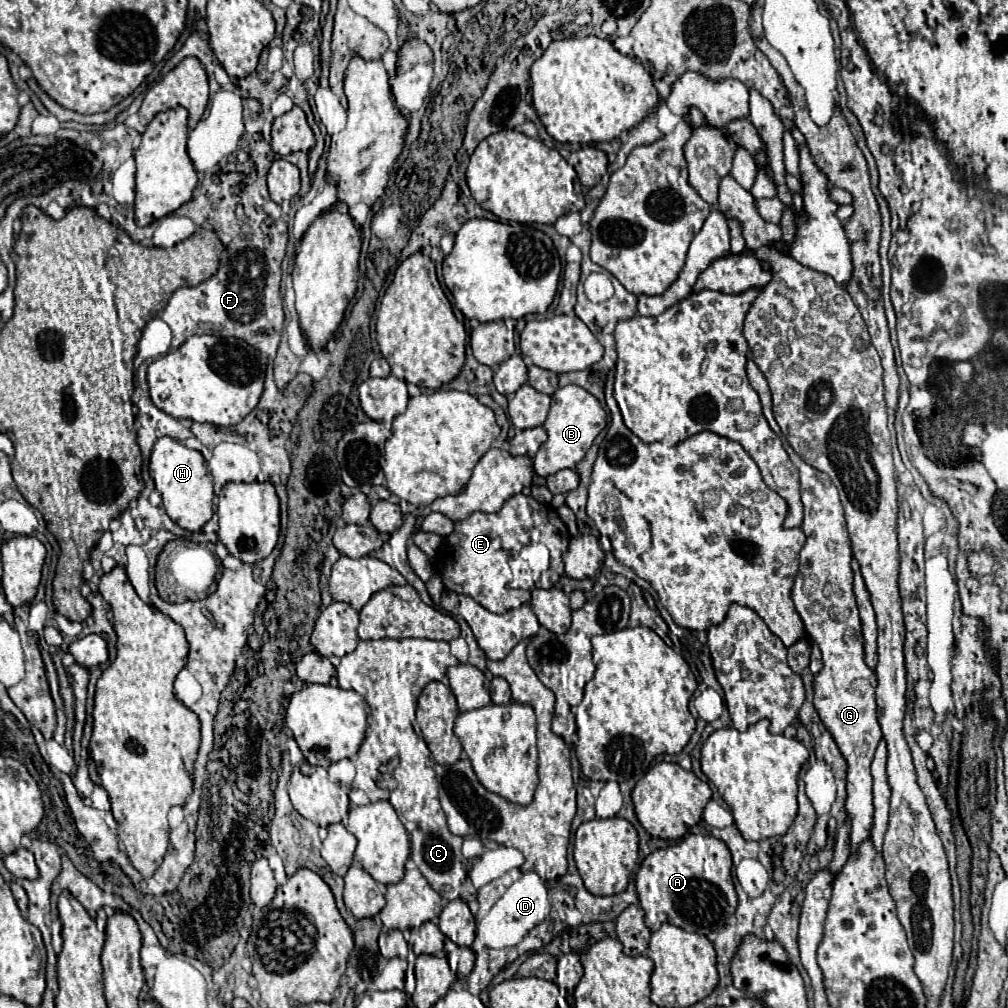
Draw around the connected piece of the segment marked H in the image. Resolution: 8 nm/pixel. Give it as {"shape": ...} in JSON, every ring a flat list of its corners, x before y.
{"shape":[[163,437,155,443,149,463,155,489,163,497,163,507,167,515,187,531,199,531,213,515,213,481,205,467,205,459,199,451,185,447,183,443]]}

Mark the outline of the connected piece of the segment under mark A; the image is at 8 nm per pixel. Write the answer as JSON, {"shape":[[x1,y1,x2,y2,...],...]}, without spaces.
{"shape":[[689,833,677,845,657,849,645,857,637,871,635,885,649,931,657,931,663,923,671,923,697,935,709,935,731,923,737,907,731,865,727,845,713,835,701,833]]}

